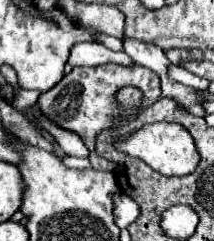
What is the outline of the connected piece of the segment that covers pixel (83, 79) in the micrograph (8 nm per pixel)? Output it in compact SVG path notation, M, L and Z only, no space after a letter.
M108 63L108 65L100 65L100 67L74 67L68 75L62 77L62 81L54 89L42 93L38 99L38 105L48 119L52 119L56 125L80 135L80 139L84 141L84 145L90 151L90 163L98 171L110 171L110 173L114 171L114 163L110 163L94 153L94 135L110 125L112 117L116 115L114 93L124 85L138 87L146 95L148 103L152 103L160 97L160 77L154 71L150 71L138 63L132 63L132 65Z

